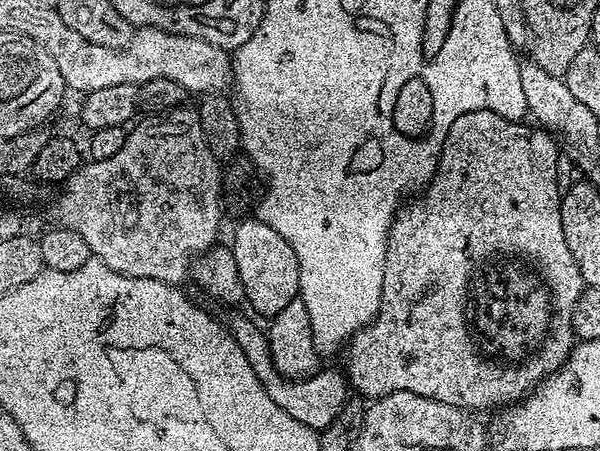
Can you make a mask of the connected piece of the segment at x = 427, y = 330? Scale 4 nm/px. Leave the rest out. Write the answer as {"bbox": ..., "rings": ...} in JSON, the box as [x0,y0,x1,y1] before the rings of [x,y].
{"bbox":[344,110,584,412],"rings":[[[487,110],[468,112],[457,118],[446,133],[438,171],[421,191],[422,202],[412,203],[406,218],[395,217],[386,241],[382,303],[378,315],[370,325],[363,326],[350,339],[345,351],[344,377],[353,389],[355,386],[359,390],[355,391],[363,399],[383,398],[392,392],[416,392],[416,396],[428,396],[428,400],[440,400],[470,412],[490,410],[493,406],[506,408],[521,402],[527,391],[538,385],[540,376],[554,373],[574,349],[576,339],[572,328],[572,312],[576,308],[576,300],[582,295],[584,283],[564,240],[564,224],[560,220],[563,195],[560,186],[558,190],[560,147],[545,129],[526,124],[522,120],[513,122],[507,118],[498,118]]]}

